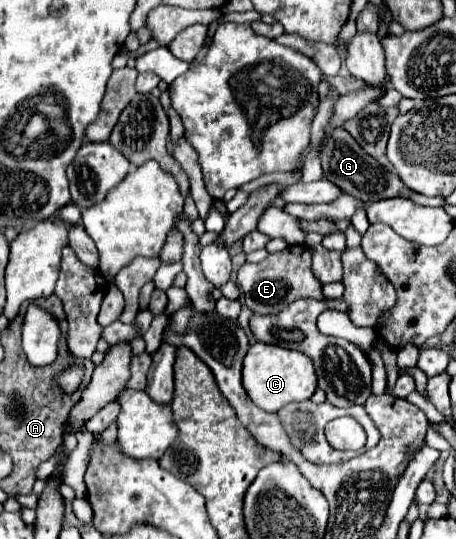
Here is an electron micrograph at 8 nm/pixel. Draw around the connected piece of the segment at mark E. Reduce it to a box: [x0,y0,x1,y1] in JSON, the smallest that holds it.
[238,244,322,314]

